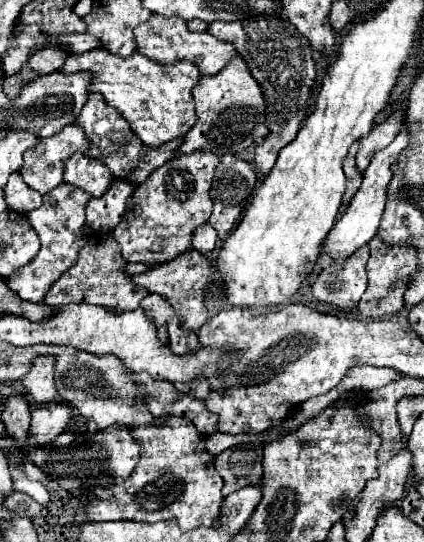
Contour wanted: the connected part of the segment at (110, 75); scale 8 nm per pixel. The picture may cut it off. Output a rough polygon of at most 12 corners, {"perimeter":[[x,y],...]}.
{"perimeter":[[99,47],[65,61],[157,147],[195,124],[189,61]]}

